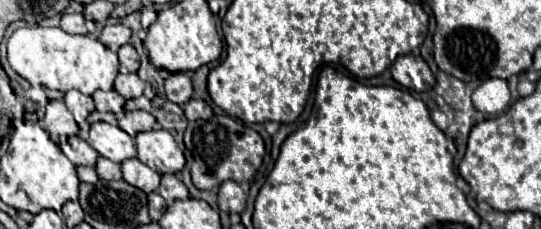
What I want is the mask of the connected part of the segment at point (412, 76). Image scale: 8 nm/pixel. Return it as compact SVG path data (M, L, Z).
M413 53L399 56L390 70L395 81L415 92L431 91L436 83L427 63Z

